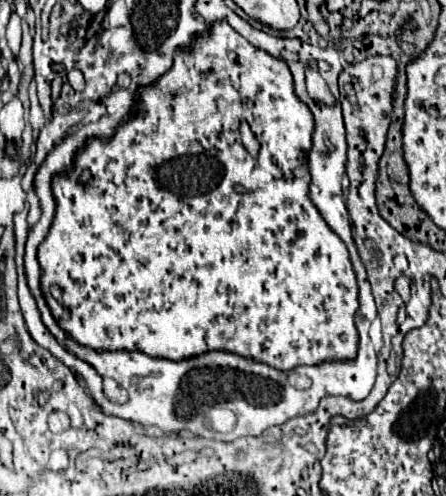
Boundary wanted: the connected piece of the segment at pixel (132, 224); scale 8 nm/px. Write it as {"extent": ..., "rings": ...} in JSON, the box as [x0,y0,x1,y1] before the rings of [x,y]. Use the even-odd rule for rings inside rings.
{"extent":[37,21,359,371],"rings":[[[215,21],[207,33],[199,35],[189,49],[175,49],[173,53],[173,67],[163,73],[153,85],[145,85],[145,89],[137,89],[137,95],[139,99],[135,101],[135,109],[131,113],[131,117],[127,117],[125,123],[121,123],[113,137],[111,139],[99,139],[99,137],[89,137],[89,141],[85,141],[85,145],[77,151],[77,157],[73,159],[73,167],[65,173],[65,175],[57,175],[53,177],[51,181],[51,189],[53,189],[53,197],[55,197],[55,217],[53,217],[53,223],[51,223],[51,229],[47,233],[47,237],[43,239],[43,243],[37,247],[37,261],[41,265],[41,291],[45,295],[45,301],[47,301],[47,307],[51,311],[51,315],[55,317],[55,321],[59,323],[59,327],[73,339],[77,341],[79,345],[85,345],[89,349],[95,349],[95,351],[135,351],[139,349],[141,353],[149,355],[149,357],[157,357],[157,359],[169,359],[169,361],[187,361],[189,357],[199,357],[201,353],[207,353],[207,351],[229,351],[229,353],[237,353],[241,357],[247,357],[247,359],[253,359],[257,363],[265,363],[269,367],[275,367],[279,371],[291,371],[299,365],[321,365],[325,361],[351,361],[355,355],[357,355],[357,343],[359,343],[359,333],[357,333],[357,327],[355,327],[355,313],[359,309],[359,289],[357,289],[357,279],[355,279],[355,271],[353,271],[353,265],[349,261],[349,251],[345,247],[345,243],[341,241],[339,235],[335,235],[329,225],[323,221],[323,217],[319,215],[319,211],[315,209],[315,205],[311,203],[309,199],[309,171],[307,171],[307,153],[311,149],[311,135],[313,135],[313,115],[309,111],[309,107],[295,95],[295,87],[293,87],[293,75],[289,71],[289,67],[285,65],[285,61],[265,53],[263,49],[257,49],[253,47],[245,37],[241,37],[227,21]],[[241,121],[249,121],[251,125],[251,131],[255,133],[255,137],[259,139],[261,143],[261,151],[257,157],[251,157],[249,151],[243,147],[241,139],[239,139],[239,123]],[[51,285],[57,285],[61,291],[63,291],[63,303],[61,305],[59,301],[55,301],[49,293],[49,287]]]}

